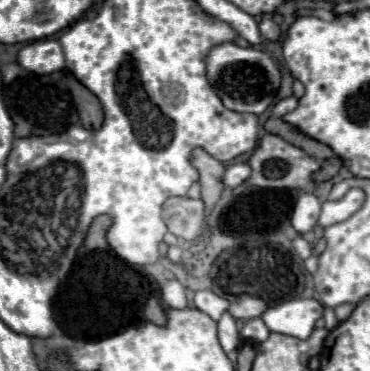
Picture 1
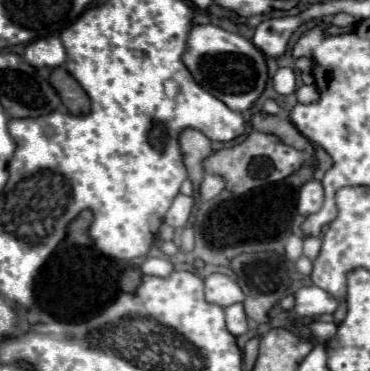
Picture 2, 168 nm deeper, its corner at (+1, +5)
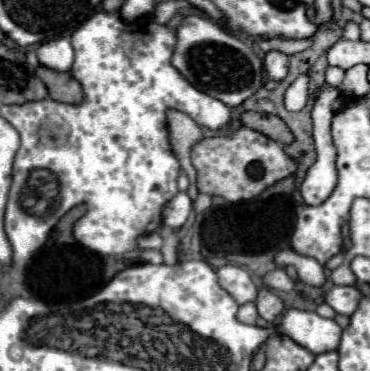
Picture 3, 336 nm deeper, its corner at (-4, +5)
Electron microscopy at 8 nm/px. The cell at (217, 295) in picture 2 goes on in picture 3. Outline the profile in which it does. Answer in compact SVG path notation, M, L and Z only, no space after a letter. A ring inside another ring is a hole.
M236 265L220 267L218 269L218 279L220 279L220 285L236 299L238 305L250 303L258 295L258 289L256 289L254 281L250 279L248 271L244 271L242 267L236 267Z

